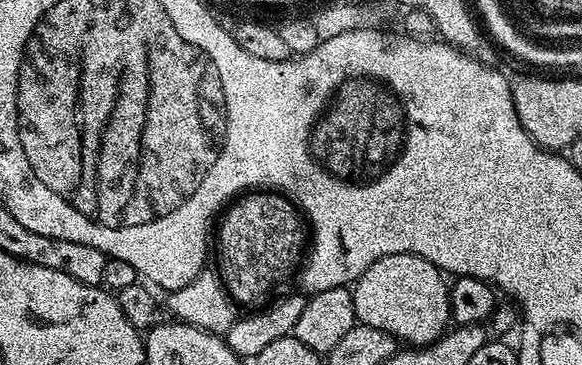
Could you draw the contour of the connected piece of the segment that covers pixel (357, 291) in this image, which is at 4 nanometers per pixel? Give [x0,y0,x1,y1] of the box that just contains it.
[353,254,452,348]

